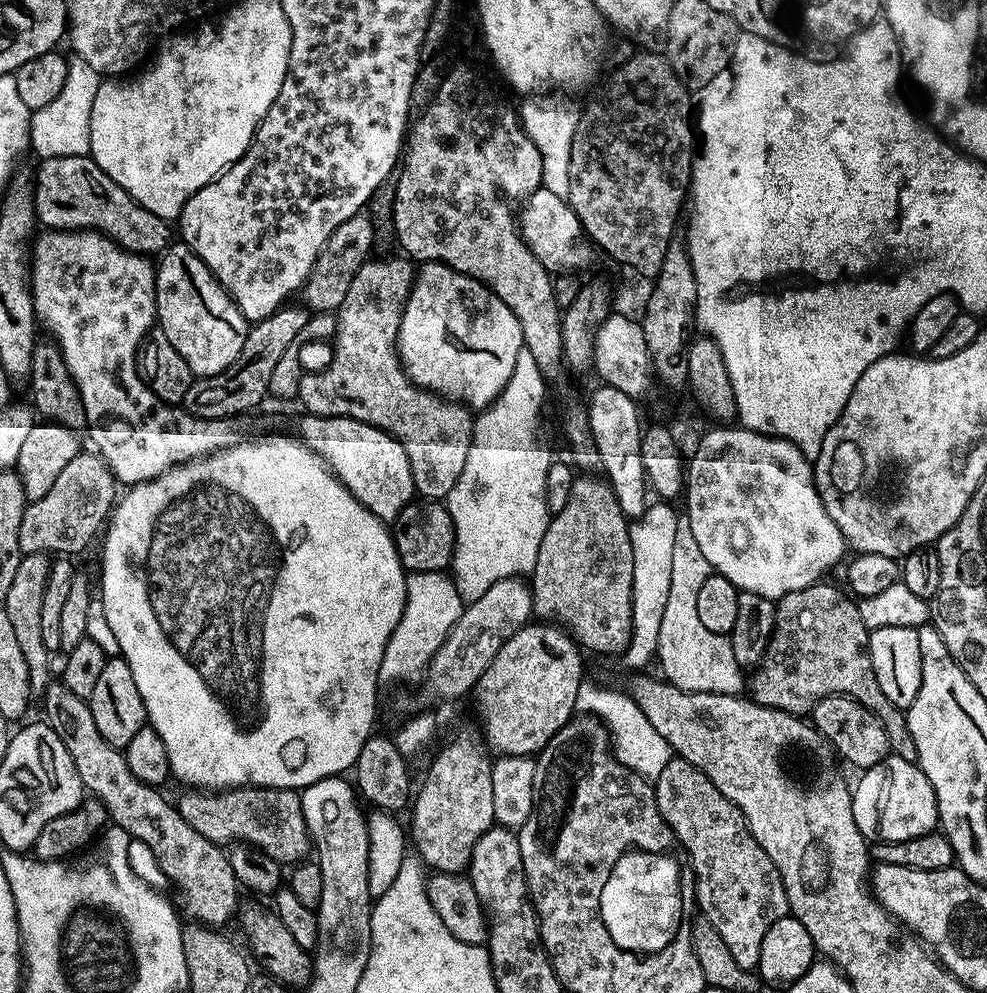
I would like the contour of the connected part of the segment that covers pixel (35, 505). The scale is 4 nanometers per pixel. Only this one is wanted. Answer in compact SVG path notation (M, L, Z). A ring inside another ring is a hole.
M92 450L80 451L67 464L66 470L58 474L48 493L31 501L24 509L18 534L21 553L72 554L68 552L82 551L96 535L96 539L101 535L118 500L116 488L118 481L103 457Z

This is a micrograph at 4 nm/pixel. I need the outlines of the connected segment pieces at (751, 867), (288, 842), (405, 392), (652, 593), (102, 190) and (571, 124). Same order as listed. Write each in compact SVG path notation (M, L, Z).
M674 758L666 762L666 770L654 782L656 805L664 821L672 828L672 833L680 839L680 847L690 857L692 875L696 878L696 902L703 919L709 920L722 934L722 942L726 942L730 950L730 958L738 962L738 966L749 970L760 967L762 954L762 938L766 938L766 930L778 922L778 918L789 915L790 909L784 883L780 871L770 862L766 850L758 846L752 837L743 814L706 778L706 774L698 766L690 762Z
M245 786L242 788L225 788L216 790L184 790L180 800L175 801L176 809L210 842L221 846L246 844L262 850L270 858L274 858L281 866L295 866L305 859L304 856L313 851L312 835L308 833L306 818L302 814L300 792L291 788L258 788Z
M369 258L354 275L345 301L334 314L336 353L332 356L332 365L321 374L320 381L316 384L316 393L313 394L307 411L313 416L349 416L388 432L406 450L406 458L410 458L412 477L416 487L415 495L425 500L444 502L447 501L450 490L454 490L466 466L466 454L470 454L470 446L474 442L473 413L455 400L437 396L426 388L419 388L404 373L400 356L396 352L396 339L400 316L404 313L408 295L412 292L412 282L416 279L417 269L411 259L403 259Z
M652 502L647 505L644 513L634 520L629 527L630 546L634 550L634 582L632 583L632 637L628 649L622 654L622 661L632 670L644 670L648 663L653 663L658 646L658 632L661 629L662 614L665 613L666 598L669 597L671 580L671 558L675 540L675 526L678 517L677 510L668 502Z
M91 155L50 158L39 161L40 169L34 172L34 191L36 194L36 218L48 230L95 230L104 233L115 244L122 245L128 252L137 254L163 253L173 239L174 232L169 221L158 214L146 210L118 182L114 182L92 161Z
M555 93L530 94L523 97L521 104L518 104L518 115L524 131L529 133L531 139L535 142L541 158L541 185L550 190L552 194L567 199L569 194L569 166L570 151L573 149L574 134L577 132L577 124L580 121L579 107L570 100L565 100L565 95Z

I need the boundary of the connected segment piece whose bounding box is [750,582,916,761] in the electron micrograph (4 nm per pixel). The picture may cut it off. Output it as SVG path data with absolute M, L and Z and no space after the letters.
M828 583L794 590L794 594L775 601L776 625L762 662L751 673L751 699L768 708L803 717L822 698L833 694L853 696L882 722L891 755L915 761L916 747L914 738L910 738L905 709L894 706L882 694L882 686L878 686L868 653L870 629L862 622L857 601Z

